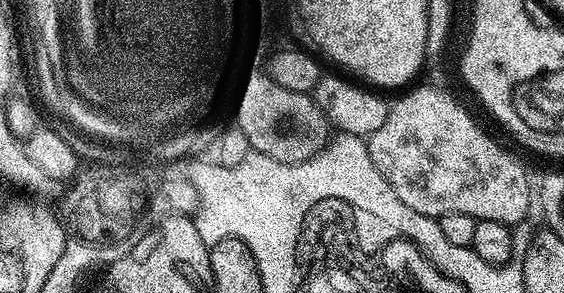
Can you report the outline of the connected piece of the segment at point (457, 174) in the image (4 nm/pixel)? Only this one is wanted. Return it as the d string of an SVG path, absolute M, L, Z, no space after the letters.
M413 85L411 89L404 92L409 92L409 94L402 95L396 103L393 101L389 105L388 115L385 122L382 123L382 128L378 128L378 132L367 135L368 151L374 168L378 168L378 172L382 172L386 184L390 184L390 188L394 188L394 196L398 196L398 200L402 200L402 204L406 204L406 208L414 208L414 212L422 212L437 220L446 212L463 212L464 215L474 216L477 220L498 220L498 224L516 228L516 225L528 214L528 174L524 171L523 164L510 151L503 150L446 91L439 90L436 86L415 86Z

